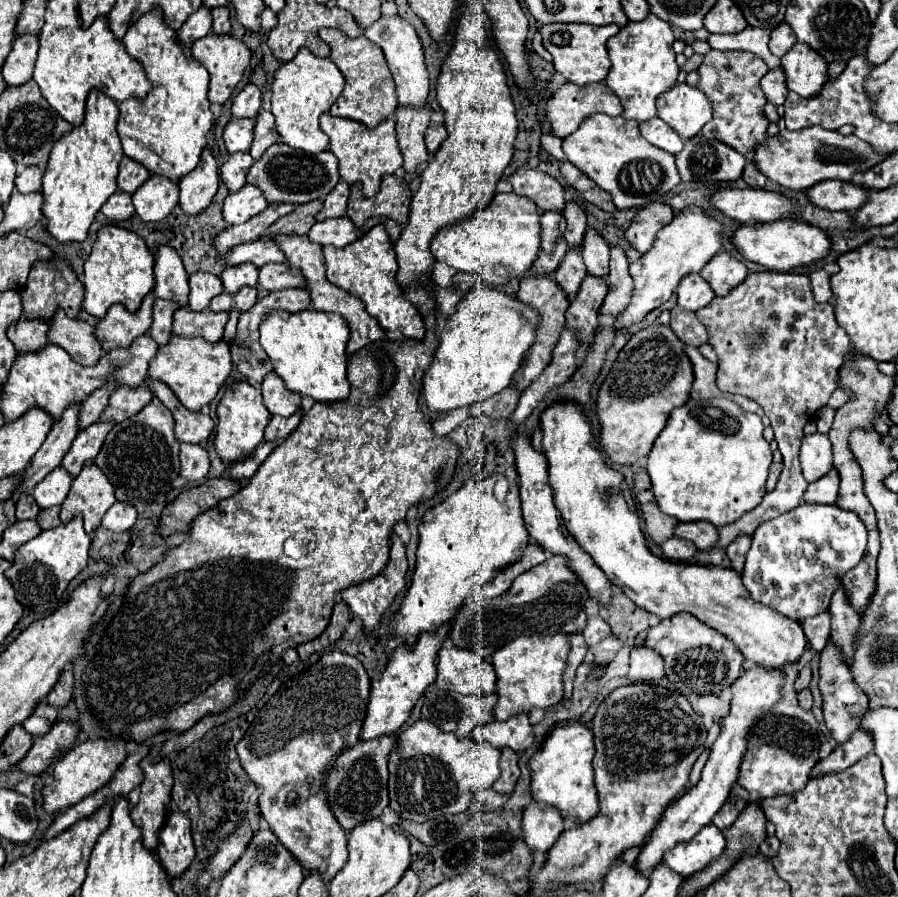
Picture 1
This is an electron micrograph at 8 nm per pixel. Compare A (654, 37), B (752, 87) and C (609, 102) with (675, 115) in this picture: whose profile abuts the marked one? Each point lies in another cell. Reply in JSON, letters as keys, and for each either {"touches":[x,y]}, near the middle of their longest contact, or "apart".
{"A":{"touches":[659,95]},"B":{"touches":[711,104]},"C":"apart"}

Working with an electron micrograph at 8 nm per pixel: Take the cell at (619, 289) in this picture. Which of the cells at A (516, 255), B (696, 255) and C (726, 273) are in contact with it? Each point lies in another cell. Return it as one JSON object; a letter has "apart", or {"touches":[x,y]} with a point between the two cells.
{"A":"apart","B":{"touches":[632,291]},"C":"apart"}

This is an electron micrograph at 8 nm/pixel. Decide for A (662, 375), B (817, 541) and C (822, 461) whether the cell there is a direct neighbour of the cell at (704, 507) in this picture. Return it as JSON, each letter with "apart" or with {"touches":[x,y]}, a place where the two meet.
{"A":{"touches":[665,425]},"B":"apart","C":"apart"}

